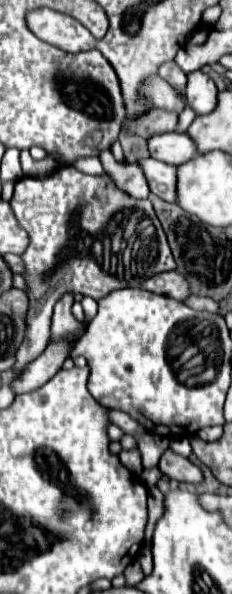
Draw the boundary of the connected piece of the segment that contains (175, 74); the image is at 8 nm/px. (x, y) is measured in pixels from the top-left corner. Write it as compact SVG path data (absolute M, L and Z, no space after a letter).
M169 62L169 64L163 64L163 68L159 70L161 78L167 80L175 90L181 90L185 92L185 86L187 86L187 74L183 74L179 70L179 66L175 66L175 62Z

